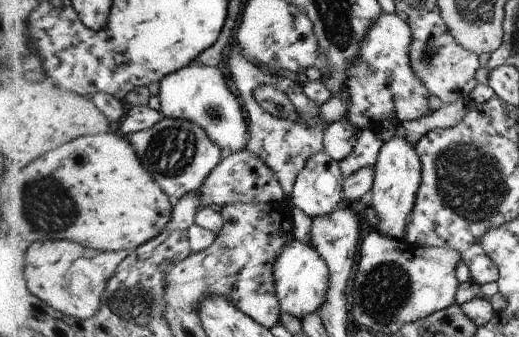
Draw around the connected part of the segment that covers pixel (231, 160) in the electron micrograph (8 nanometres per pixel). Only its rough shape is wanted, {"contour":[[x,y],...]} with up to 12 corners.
{"contour":[[248,149],[207,178],[203,208],[271,205],[287,197]]}

